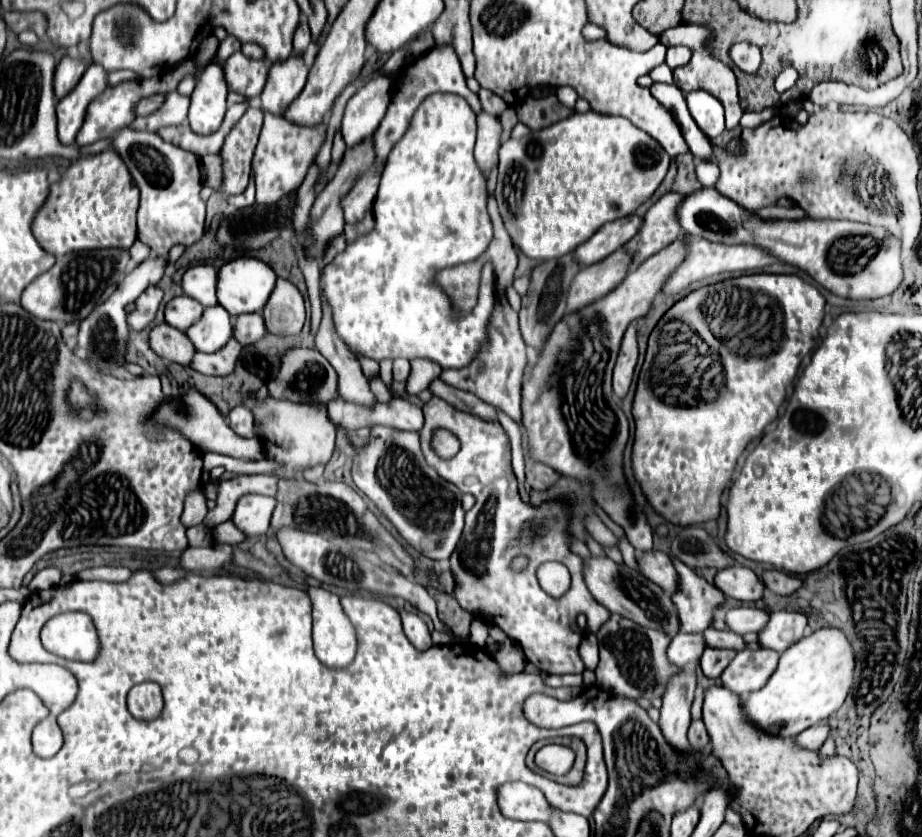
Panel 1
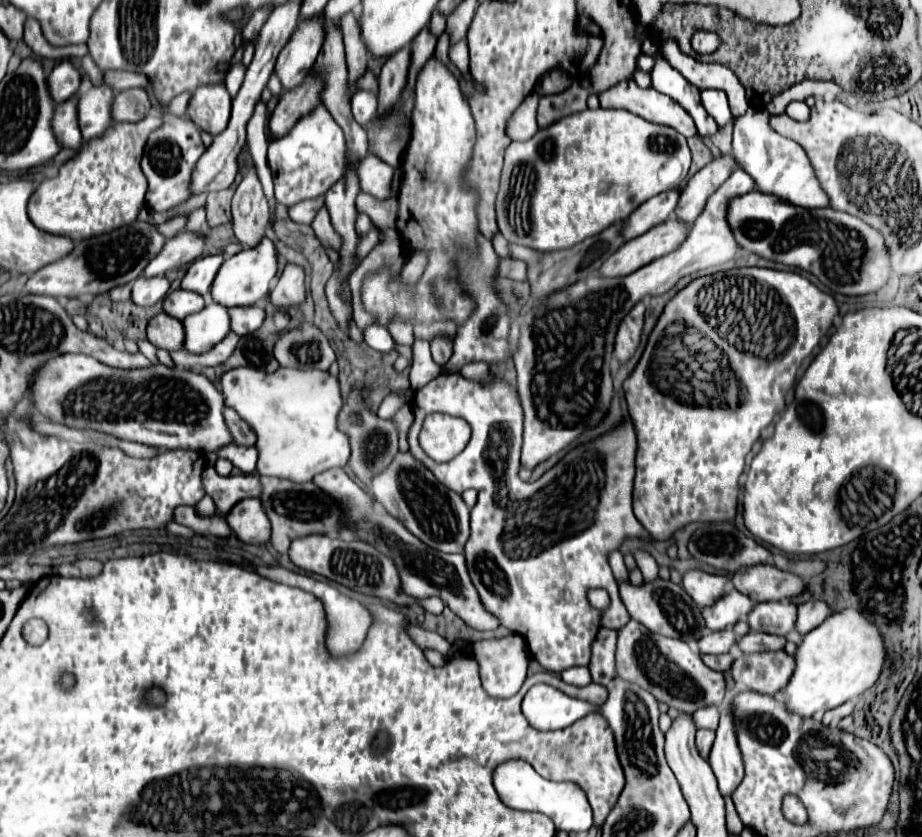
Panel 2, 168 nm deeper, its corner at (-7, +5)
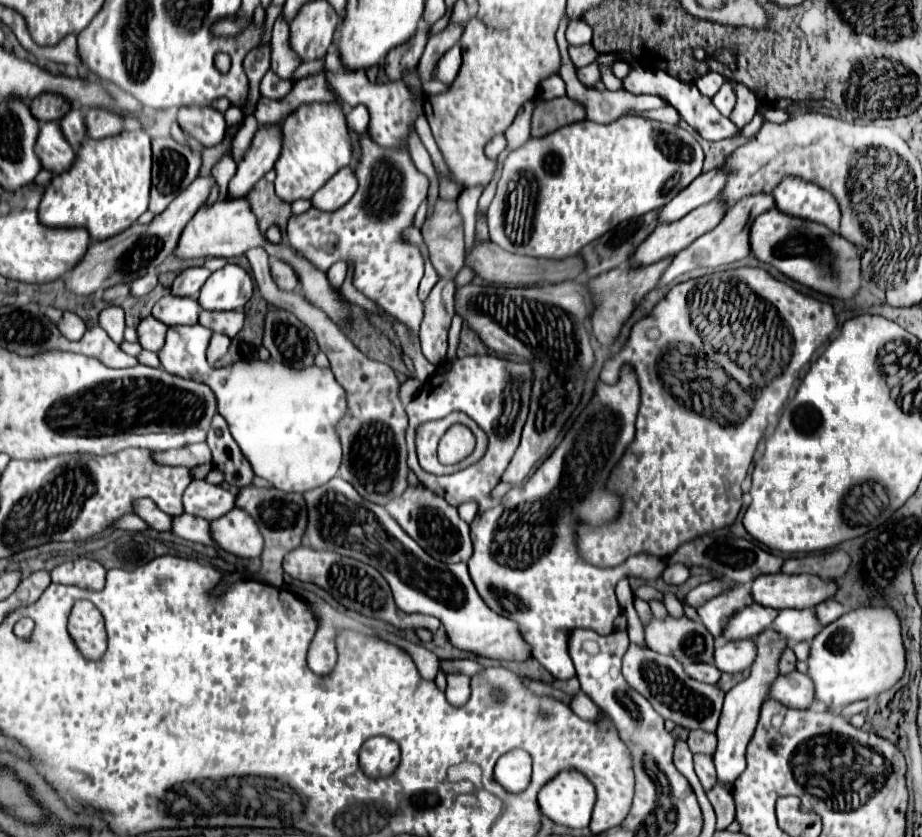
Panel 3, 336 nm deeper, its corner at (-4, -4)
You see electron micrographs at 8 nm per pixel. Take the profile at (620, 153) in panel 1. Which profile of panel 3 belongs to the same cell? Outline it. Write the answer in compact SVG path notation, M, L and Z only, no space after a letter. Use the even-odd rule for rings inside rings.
M624 115L606 125L580 121L540 139L530 137L504 159L502 177L488 209L490 239L498 247L518 255L544 259L574 257L584 245L600 239L618 223L654 211L676 197L702 173L702 159L702 147L682 127L632 115Z

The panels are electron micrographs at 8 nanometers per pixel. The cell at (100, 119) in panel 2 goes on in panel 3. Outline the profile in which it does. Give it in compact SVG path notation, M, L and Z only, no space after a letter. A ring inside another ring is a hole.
M70 109L68 115L64 115L64 119L60 121L60 127L70 145L80 145L86 139L86 123L80 109Z

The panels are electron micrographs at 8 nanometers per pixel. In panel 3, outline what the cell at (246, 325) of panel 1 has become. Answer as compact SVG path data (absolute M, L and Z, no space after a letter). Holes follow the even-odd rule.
M202 311L200 313L200 325L216 331L216 333L224 333L230 339L234 339L246 323L246 315L244 311Z

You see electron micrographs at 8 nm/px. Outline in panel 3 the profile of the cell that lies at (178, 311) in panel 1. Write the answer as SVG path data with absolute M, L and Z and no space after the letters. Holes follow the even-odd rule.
M166 295L154 305L152 315L158 321L162 321L164 325L174 327L174 325L194 325L194 323L198 323L200 311L202 311L202 307L196 299L180 299L180 297L174 297L174 295Z

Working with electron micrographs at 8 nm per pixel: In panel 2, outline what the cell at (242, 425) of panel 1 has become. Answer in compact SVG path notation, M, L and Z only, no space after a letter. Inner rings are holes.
M225 408L223 410L223 416L227 420L227 426L231 430L231 436L233 436L233 442L237 446L253 446L255 444L255 432L235 414L235 410L231 408Z

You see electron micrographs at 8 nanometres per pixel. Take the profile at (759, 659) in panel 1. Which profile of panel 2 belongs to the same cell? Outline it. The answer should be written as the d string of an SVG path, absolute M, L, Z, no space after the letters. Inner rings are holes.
M761 652L741 654L731 668L739 688L755 690L761 694L777 694L795 670L795 660L787 652Z

